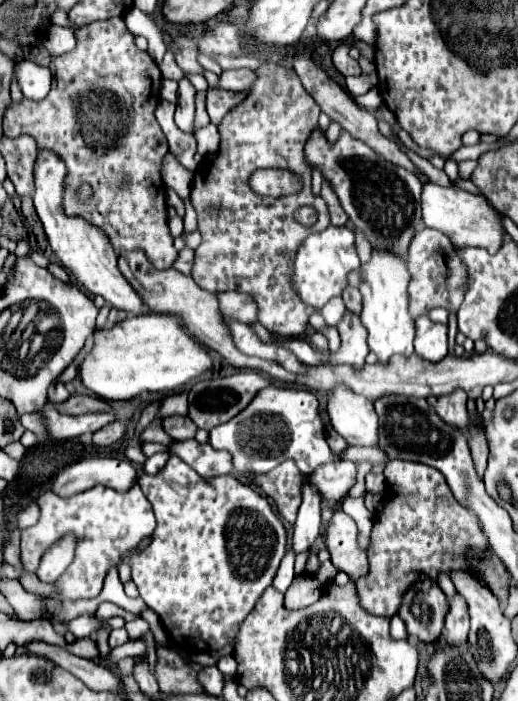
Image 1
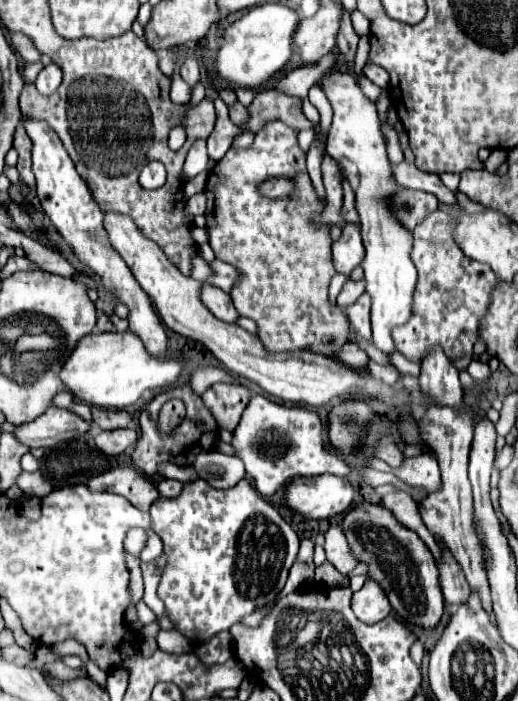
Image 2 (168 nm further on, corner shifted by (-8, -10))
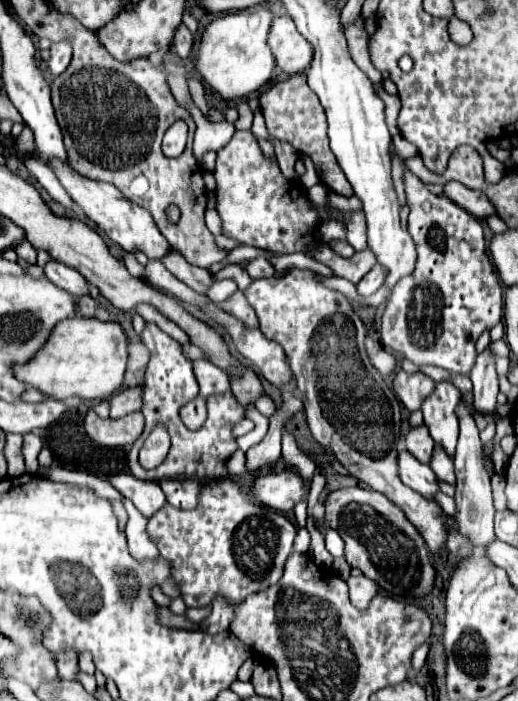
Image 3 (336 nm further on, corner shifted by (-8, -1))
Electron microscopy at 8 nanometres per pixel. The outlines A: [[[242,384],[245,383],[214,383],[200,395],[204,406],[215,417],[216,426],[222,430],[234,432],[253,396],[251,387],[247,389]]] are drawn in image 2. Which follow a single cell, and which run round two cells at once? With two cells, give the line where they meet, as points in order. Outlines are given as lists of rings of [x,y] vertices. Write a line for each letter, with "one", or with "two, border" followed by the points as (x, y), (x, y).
A: one

